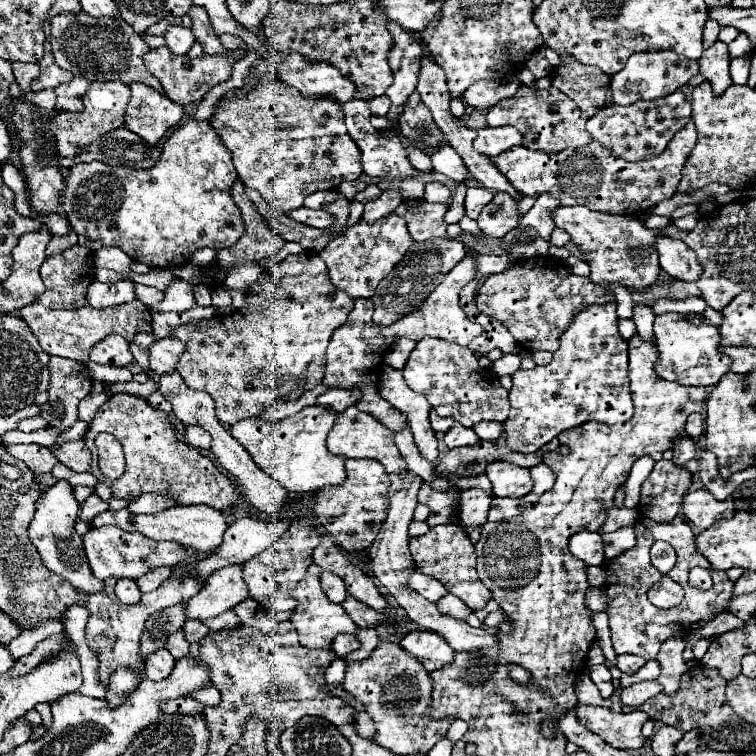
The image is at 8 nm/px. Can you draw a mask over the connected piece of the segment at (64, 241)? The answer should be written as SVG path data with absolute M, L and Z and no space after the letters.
M69 230L69 234L65 234L65 236L53 236L51 242L47 244L47 256L59 254L73 244L77 244L77 234L73 234L73 230Z

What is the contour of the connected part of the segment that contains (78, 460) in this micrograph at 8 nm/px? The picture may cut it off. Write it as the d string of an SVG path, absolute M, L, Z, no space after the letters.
M67 442L61 446L51 446L51 452L57 456L57 460L61 464L65 464L67 468L75 470L75 472L87 472L89 470L89 462L91 462L91 452L87 450L85 442Z

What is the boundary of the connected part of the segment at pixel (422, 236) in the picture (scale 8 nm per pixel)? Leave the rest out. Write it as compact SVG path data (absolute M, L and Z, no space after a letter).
M403 200L395 214L405 218L409 234L415 242L423 242L429 238L445 236L447 222L443 220L447 204L431 204L427 200Z

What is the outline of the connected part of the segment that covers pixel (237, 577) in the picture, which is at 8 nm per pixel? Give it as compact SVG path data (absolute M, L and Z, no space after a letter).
M225 566L207 578L207 584L199 590L199 594L189 598L185 604L185 616L193 620L213 618L235 608L247 596L249 590L245 586L241 566Z

